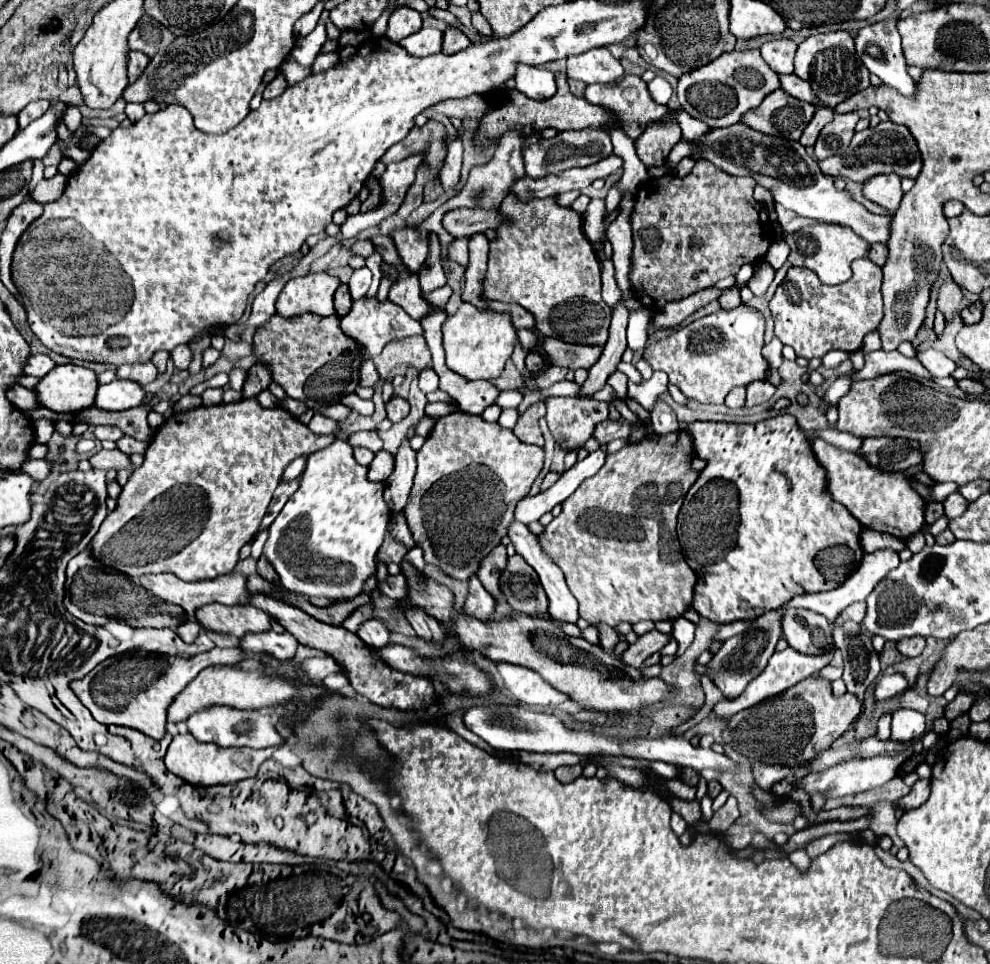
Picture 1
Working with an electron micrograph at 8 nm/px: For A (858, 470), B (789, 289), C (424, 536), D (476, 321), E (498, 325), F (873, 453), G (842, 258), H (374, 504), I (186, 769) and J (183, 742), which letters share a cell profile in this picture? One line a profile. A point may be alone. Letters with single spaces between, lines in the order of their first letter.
A
B
C
D E
F
G
H
I J

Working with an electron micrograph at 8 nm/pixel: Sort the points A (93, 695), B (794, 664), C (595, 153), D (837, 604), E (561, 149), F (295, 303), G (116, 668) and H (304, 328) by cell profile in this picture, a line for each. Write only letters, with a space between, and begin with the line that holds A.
A G
B
C E
D
F
H

